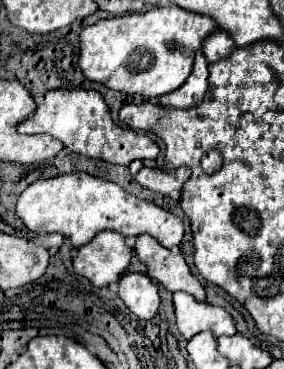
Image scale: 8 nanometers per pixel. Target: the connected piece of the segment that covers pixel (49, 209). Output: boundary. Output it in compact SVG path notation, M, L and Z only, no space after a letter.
M63 174L57 178L33 182L17 200L17 216L23 220L27 230L35 234L63 234L75 248L89 244L95 234L103 230L115 230L123 236L149 234L165 248L179 246L183 240L181 218L155 206L153 202L127 194L121 186L109 180L101 180L89 174Z

